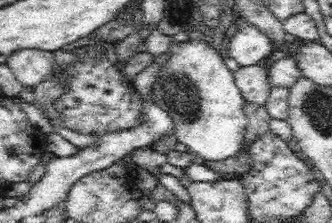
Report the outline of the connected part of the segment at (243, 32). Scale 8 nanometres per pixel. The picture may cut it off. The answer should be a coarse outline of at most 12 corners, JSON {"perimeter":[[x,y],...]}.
{"perimeter":[[237,17],[227,40],[229,57],[241,67],[271,53],[271,38]]}

